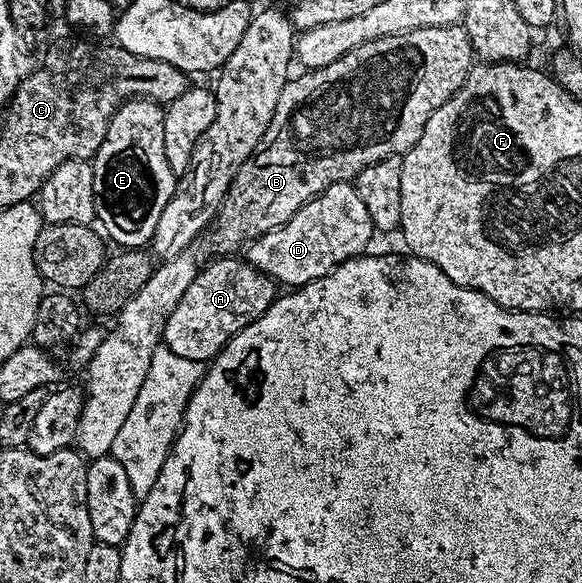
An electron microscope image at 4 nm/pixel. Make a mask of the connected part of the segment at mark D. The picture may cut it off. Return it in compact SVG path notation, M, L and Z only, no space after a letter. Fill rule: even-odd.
M333 182L282 226L253 239L245 247L245 261L286 288L297 288L332 272L341 262L357 258L367 249L376 231L364 200L349 182ZM250 246L250 247L249 247ZM366 246L366 247L365 247Z

